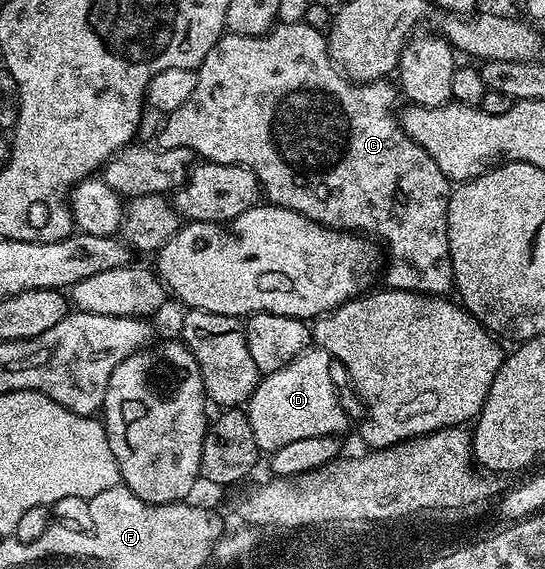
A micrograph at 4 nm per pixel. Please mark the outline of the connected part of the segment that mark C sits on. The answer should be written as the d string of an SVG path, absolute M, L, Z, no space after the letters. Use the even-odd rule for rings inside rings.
M304 21L299 23L287 23L273 28L267 35L235 35L222 34L221 39L207 53L207 57L201 66L196 68L197 84L191 97L177 111L168 112L165 128L158 133L156 142L167 149L187 149L194 156L211 163L234 163L240 167L249 167L257 174L262 188L277 187L277 195L280 202L287 209L299 213L316 223L322 223L324 227L335 227L339 231L352 231L366 237L372 237L382 248L389 250L389 264L384 264L383 275L390 288L395 291L417 291L420 295L448 296L454 290L453 266L449 256L449 238L447 237L447 205L451 194L451 180L445 176L443 169L435 165L435 157L423 149L423 145L416 143L401 127L398 112L393 112L393 106L399 100L399 91L392 82L378 81L376 83L352 83L343 74L340 67L329 56L329 40L322 32L311 28ZM309 75L321 75L321 127L313 127L313 115L309 111L297 111L296 91L309 83ZM337 147L337 159L329 159L333 150ZM316 155L322 155L325 160L313 159Z

